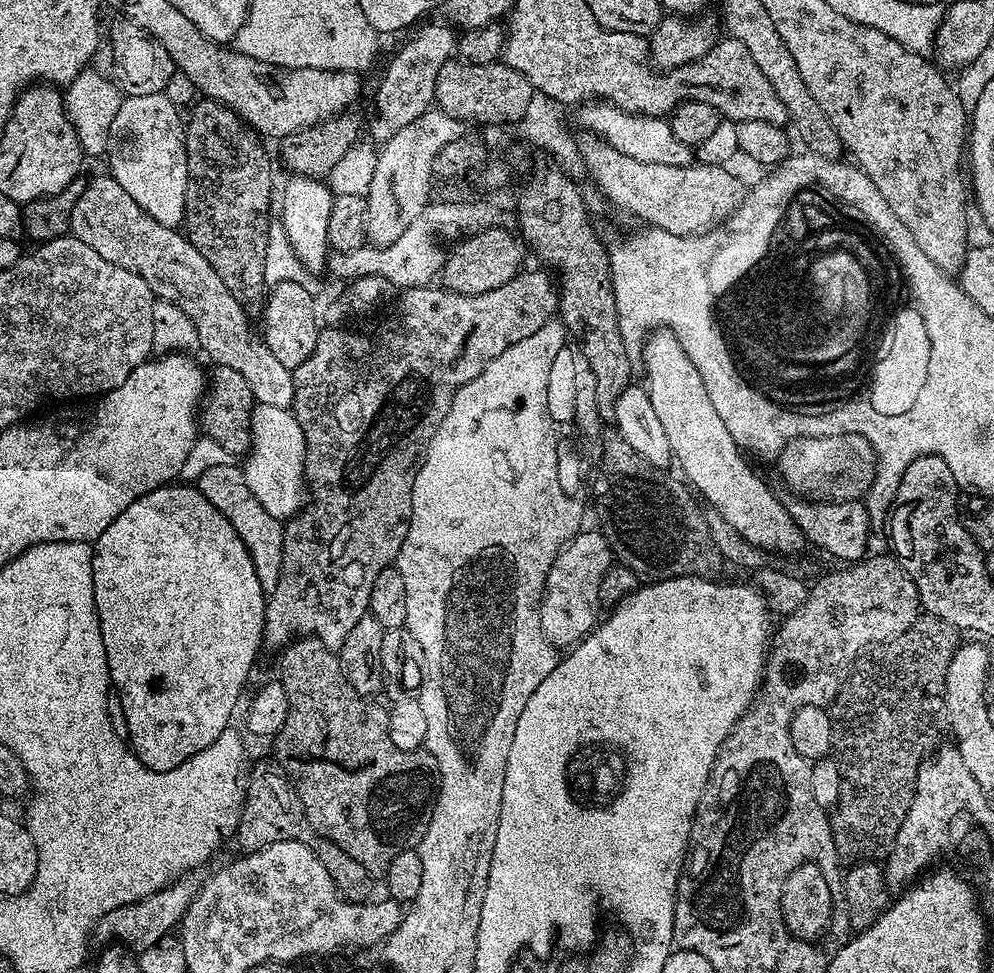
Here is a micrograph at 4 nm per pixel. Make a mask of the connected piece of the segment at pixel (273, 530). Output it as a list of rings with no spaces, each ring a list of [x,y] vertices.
[[[235,463],[224,466],[211,466],[198,479],[200,493],[222,514],[226,514],[226,522],[238,530],[238,538],[246,546],[250,558],[254,562],[254,570],[258,570],[258,582],[262,582],[262,590],[270,594],[278,586],[282,574],[282,556],[284,554],[284,524],[275,520],[266,509],[250,494],[250,486],[246,486],[243,471]]]

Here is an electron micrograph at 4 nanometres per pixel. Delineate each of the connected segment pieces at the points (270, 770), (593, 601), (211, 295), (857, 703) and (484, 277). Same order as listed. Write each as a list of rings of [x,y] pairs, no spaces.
[[[275,759],[260,760],[256,765],[251,765],[246,776],[244,789],[244,807],[240,810],[240,824],[234,833],[235,839],[240,839],[240,844],[245,853],[255,852],[258,846],[293,840],[304,843],[317,856],[318,861],[326,868],[334,886],[343,900],[349,900],[355,904],[365,903],[372,892],[373,873],[362,866],[342,850],[334,842],[330,842],[314,826],[310,826],[310,818],[306,818],[306,810],[302,810],[302,802],[298,794],[292,789],[288,775],[282,770],[282,766]]]
[[[582,530],[560,549],[556,561],[548,571],[544,597],[540,600],[542,634],[553,648],[571,649],[596,627],[602,616],[602,611],[600,612],[602,578],[613,564],[612,548],[603,532],[599,530],[593,532]]]
[[[111,174],[103,175],[96,176],[92,181],[84,184],[82,194],[72,211],[71,235],[86,242],[90,250],[102,254],[106,262],[114,262],[138,274],[144,279],[146,286],[150,286],[153,297],[162,299],[167,304],[178,306],[187,314],[198,330],[199,347],[204,348],[205,354],[212,359],[211,363],[230,366],[230,370],[242,374],[242,378],[246,378],[246,383],[250,386],[252,399],[256,404],[291,408],[296,393],[292,369],[282,366],[282,362],[278,362],[278,358],[270,354],[270,346],[264,344],[257,329],[256,332],[252,329],[252,324],[248,321],[249,313],[244,305],[238,302],[238,298],[230,294],[226,282],[218,278],[218,270],[214,270],[214,266],[210,266],[210,262],[202,258],[202,254],[190,243],[183,231],[170,226],[162,226],[162,222],[150,218],[150,214],[146,214],[146,210],[142,210],[142,206],[138,206],[138,202],[134,202],[134,198],[130,198],[130,194],[122,190],[122,186],[118,186],[118,182]]]
[[[921,615],[908,630],[902,628],[895,635],[884,636],[884,639],[865,640],[864,644],[860,644],[856,652],[852,653],[852,657],[849,657],[848,664],[840,670],[840,676],[837,676],[836,691],[832,693],[831,699],[821,704],[805,701],[805,704],[799,706],[801,712],[807,708],[823,712],[824,718],[828,720],[828,746],[824,749],[824,757],[830,759],[835,765],[836,775],[839,776],[839,791],[836,792],[836,798],[824,807],[824,813],[826,823],[832,829],[834,846],[841,861],[868,860],[871,856],[878,855],[879,852],[880,855],[887,853],[892,843],[896,841],[899,830],[896,824],[900,824],[900,816],[904,816],[905,811],[908,810],[908,792],[912,792],[912,776],[916,776],[917,773],[916,760],[920,760],[920,748],[928,748],[928,744],[932,744],[932,712],[940,708],[940,680],[944,677],[945,664],[950,664],[950,658],[954,658],[961,643],[961,633],[954,626],[950,626],[950,622],[942,622],[942,618],[937,616]]]
[[[502,227],[483,228],[481,232],[473,232],[467,238],[461,239],[460,244],[451,253],[447,253],[442,269],[442,280],[448,291],[473,296],[486,294],[486,290],[498,290],[506,282],[520,275],[524,264],[526,248],[519,235]]]

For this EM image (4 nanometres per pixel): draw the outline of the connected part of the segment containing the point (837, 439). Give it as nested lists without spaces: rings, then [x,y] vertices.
[[[803,436],[791,440],[778,457],[780,476],[800,498],[812,502],[860,500],[876,477],[876,451],[865,436]]]

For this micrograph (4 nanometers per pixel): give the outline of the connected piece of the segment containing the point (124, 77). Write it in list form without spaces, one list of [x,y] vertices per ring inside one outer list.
[[[116,18],[109,28],[107,25],[100,47],[96,49],[94,68],[108,79],[115,80],[129,96],[164,92],[172,80],[172,75],[177,75],[178,72],[170,54],[166,54],[166,50],[156,43],[151,34],[139,28],[132,20],[123,18]]]

